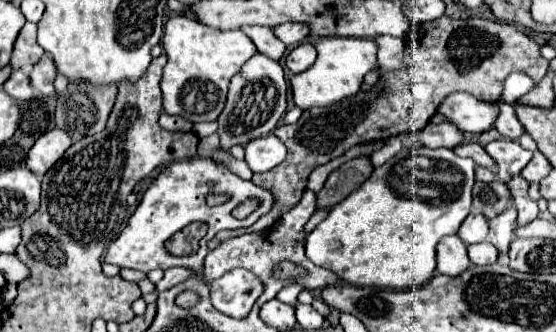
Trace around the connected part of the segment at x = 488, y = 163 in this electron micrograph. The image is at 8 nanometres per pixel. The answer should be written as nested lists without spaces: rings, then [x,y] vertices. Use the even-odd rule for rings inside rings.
[[[462,143],[458,147],[454,147],[454,153],[460,155],[460,157],[470,157],[474,159],[480,167],[486,167],[486,169],[494,169],[496,167],[496,161],[484,151],[482,145],[478,143]]]

